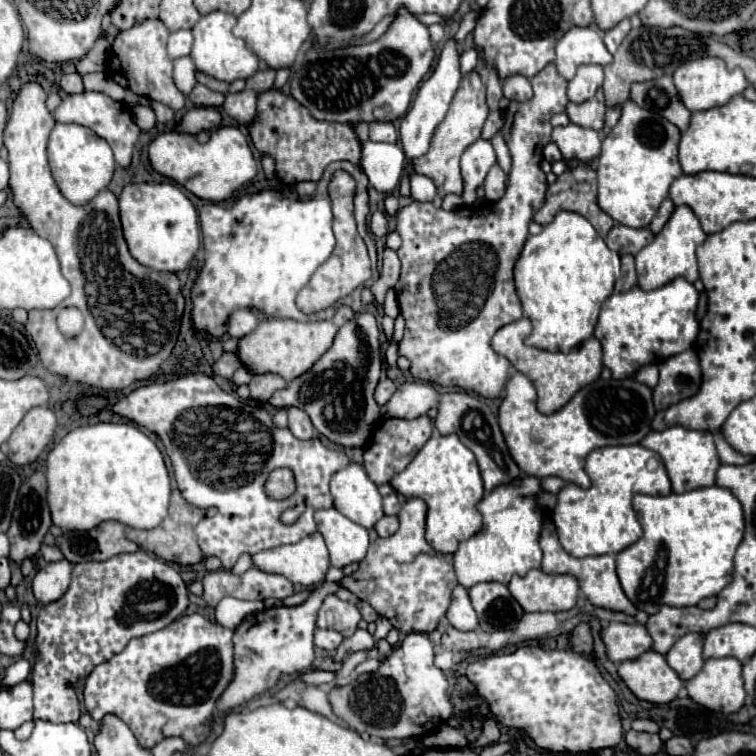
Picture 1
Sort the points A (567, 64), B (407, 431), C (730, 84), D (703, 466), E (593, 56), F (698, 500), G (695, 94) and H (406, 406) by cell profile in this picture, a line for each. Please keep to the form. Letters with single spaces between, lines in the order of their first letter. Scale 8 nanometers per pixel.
A E
B
C G
D
F
H

